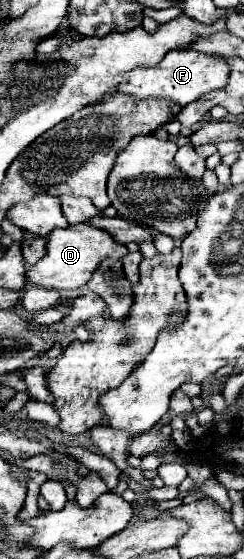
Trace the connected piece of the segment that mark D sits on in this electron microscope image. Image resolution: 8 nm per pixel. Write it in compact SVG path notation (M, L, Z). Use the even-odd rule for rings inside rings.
M81 223L81 225L73 225L67 229L55 229L49 235L49 243L47 243L47 253L41 261L37 261L29 273L27 273L27 281L31 285L37 287L45 287L45 289L57 289L57 291L65 291L65 289L79 289L83 287L91 273L97 271L97 267L105 261L105 259L113 259L113 261L121 261L125 257L127 247L117 243L109 233L105 233L103 229L97 229L93 225Z

